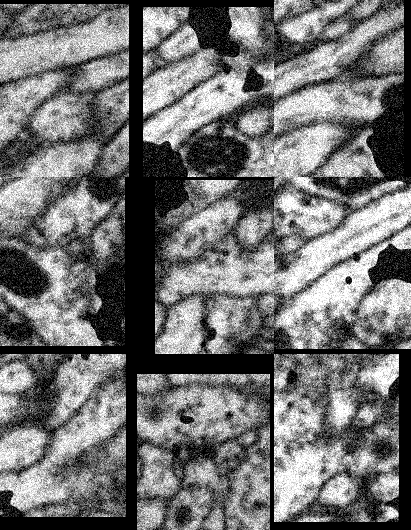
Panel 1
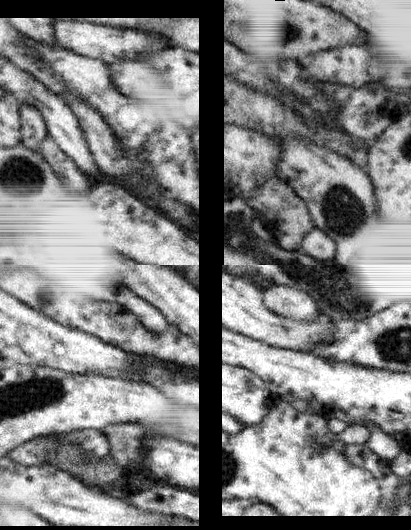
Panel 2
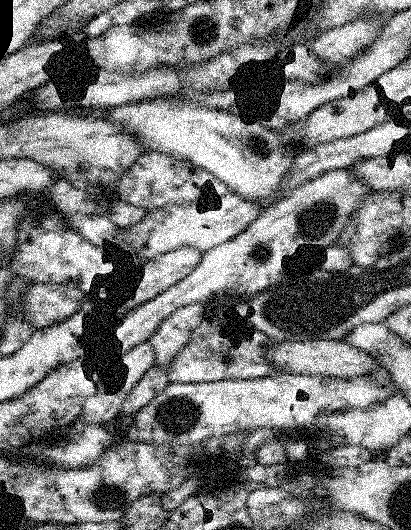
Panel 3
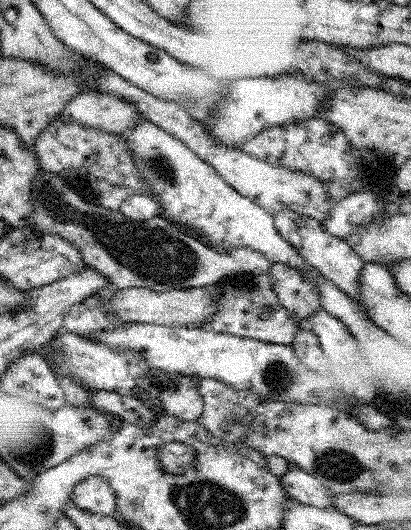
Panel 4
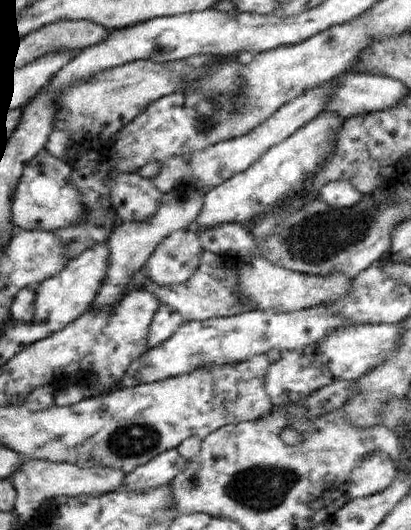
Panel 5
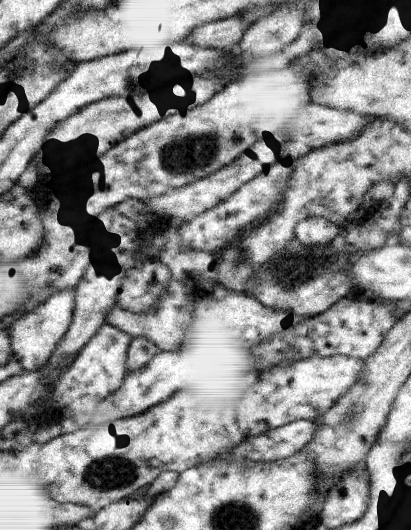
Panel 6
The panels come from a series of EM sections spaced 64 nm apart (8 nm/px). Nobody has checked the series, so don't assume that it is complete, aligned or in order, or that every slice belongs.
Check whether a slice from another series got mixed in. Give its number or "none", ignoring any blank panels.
none

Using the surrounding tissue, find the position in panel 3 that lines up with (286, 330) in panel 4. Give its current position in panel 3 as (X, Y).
(176, 367)

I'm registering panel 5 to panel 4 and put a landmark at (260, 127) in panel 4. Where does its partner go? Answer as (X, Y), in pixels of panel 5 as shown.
(218, 106)

